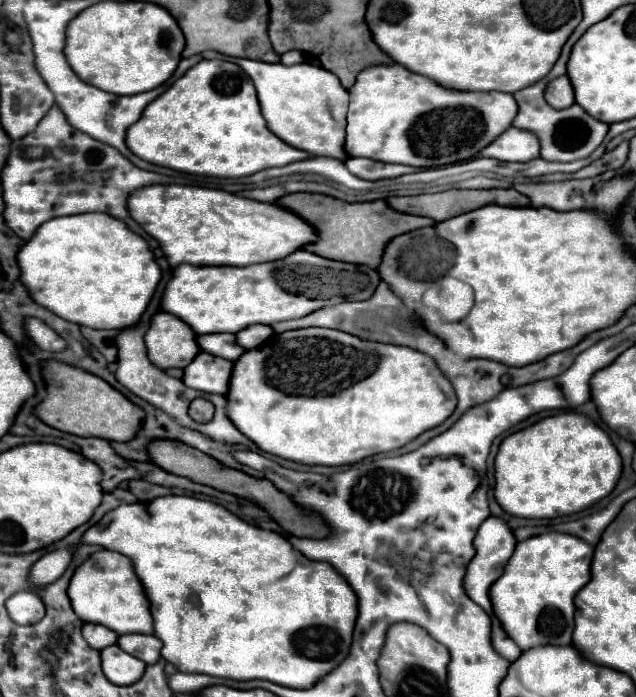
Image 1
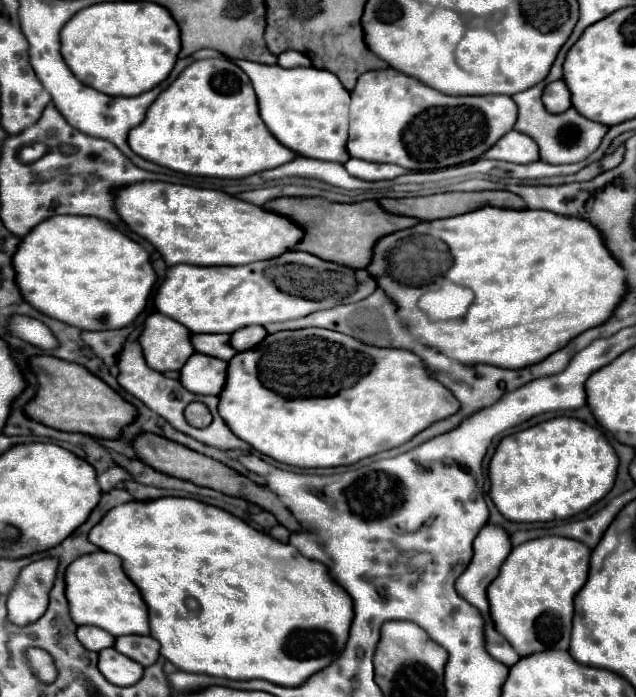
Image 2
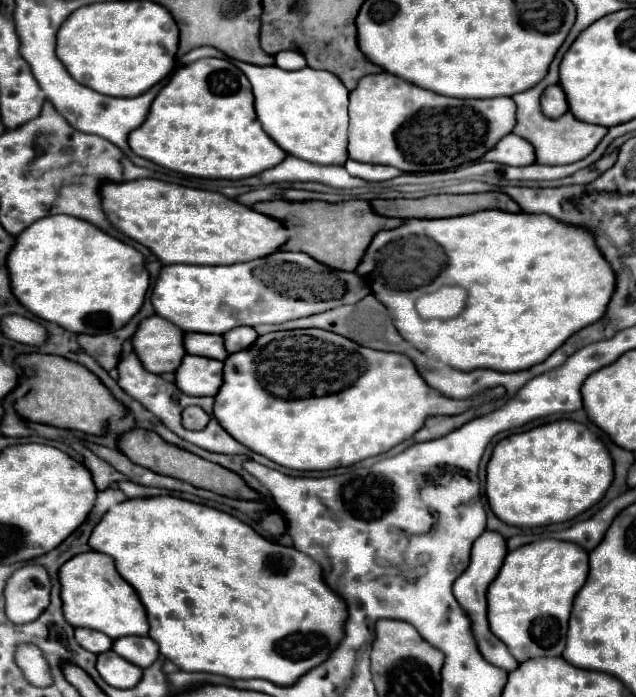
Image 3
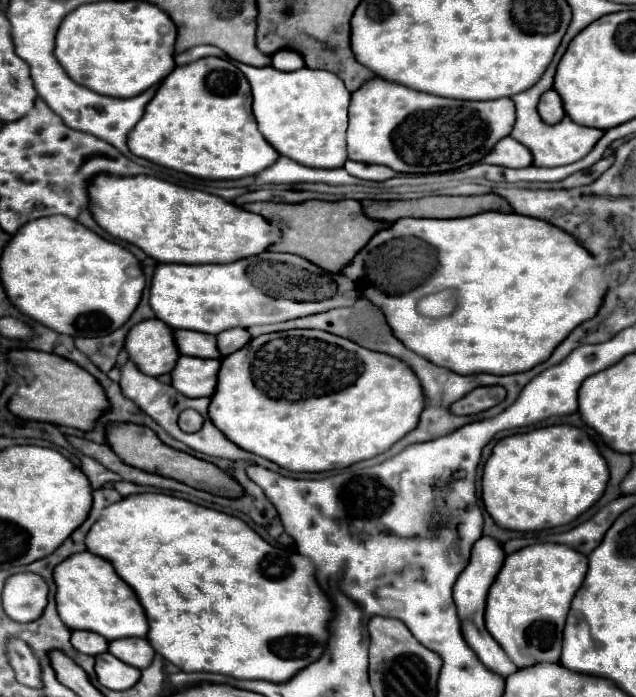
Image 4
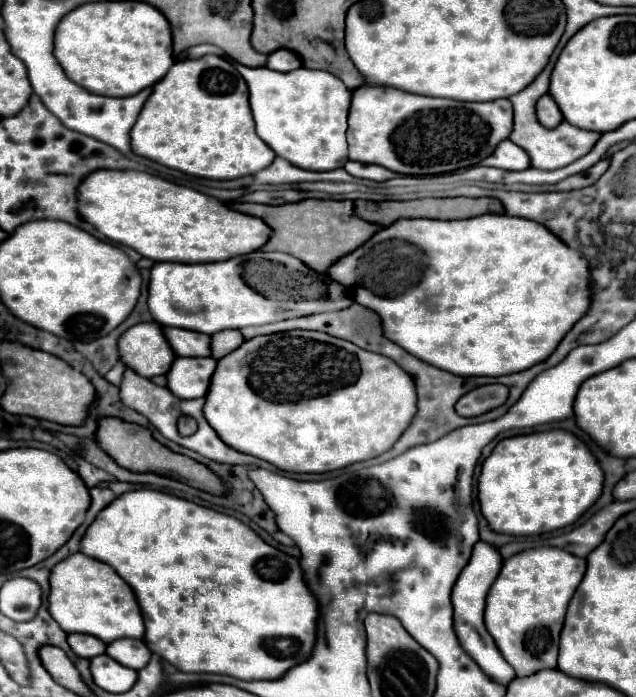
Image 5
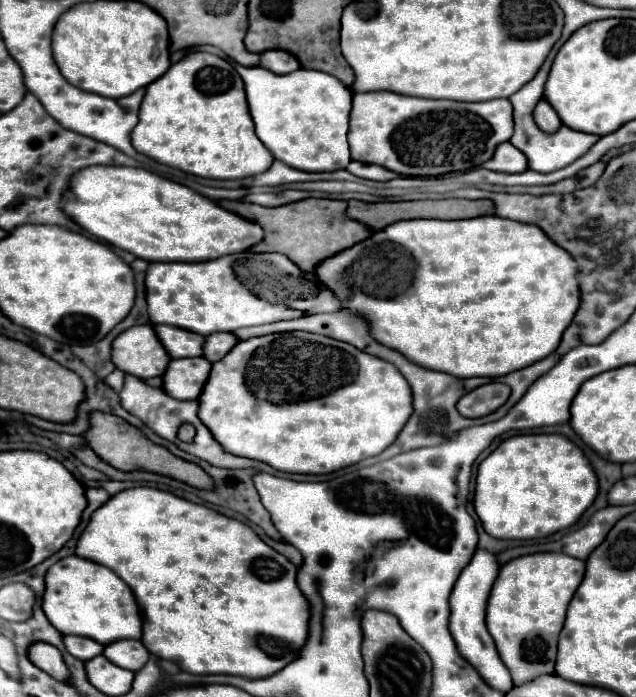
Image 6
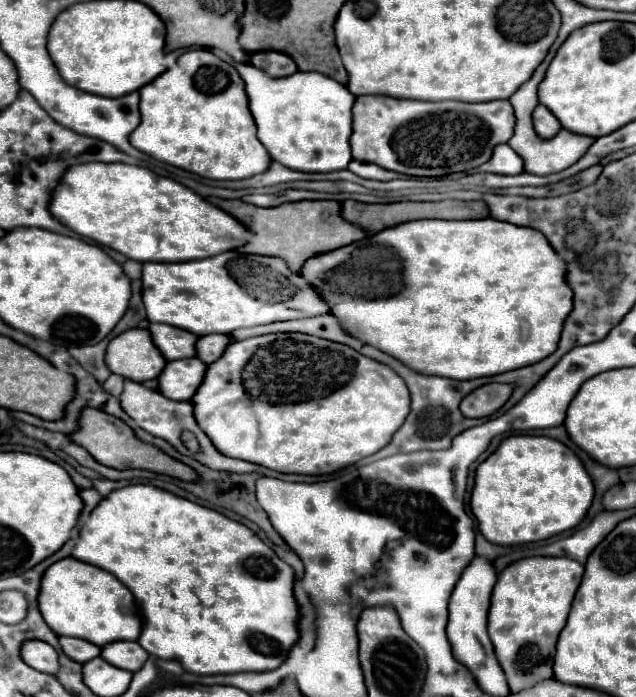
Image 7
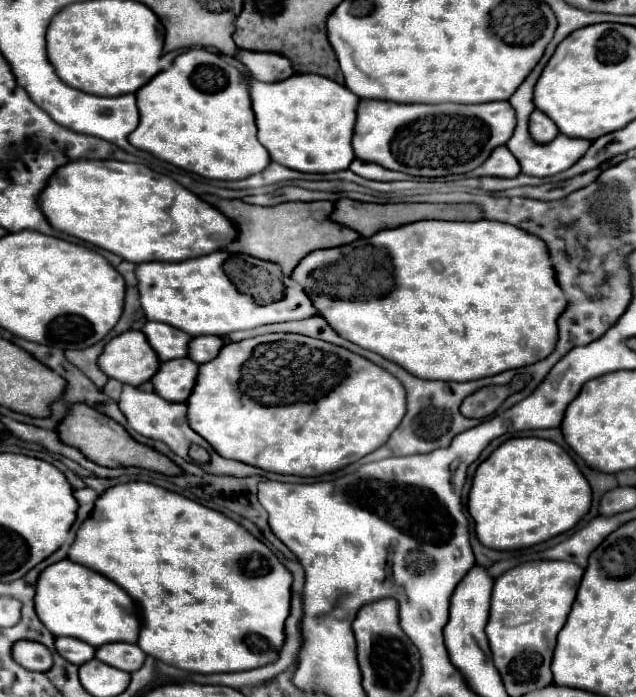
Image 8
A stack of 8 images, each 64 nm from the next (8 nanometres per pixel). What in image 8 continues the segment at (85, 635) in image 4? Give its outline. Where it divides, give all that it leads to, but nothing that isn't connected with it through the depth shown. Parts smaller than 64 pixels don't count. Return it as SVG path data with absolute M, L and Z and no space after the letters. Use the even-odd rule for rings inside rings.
M56 638L54 646L56 646L58 654L60 654L64 660L68 660L68 662L72 662L72 664L76 664L76 666L80 666L80 664L92 660L94 654L96 654L96 648L88 646L86 642L80 642L80 640L76 640L76 638Z

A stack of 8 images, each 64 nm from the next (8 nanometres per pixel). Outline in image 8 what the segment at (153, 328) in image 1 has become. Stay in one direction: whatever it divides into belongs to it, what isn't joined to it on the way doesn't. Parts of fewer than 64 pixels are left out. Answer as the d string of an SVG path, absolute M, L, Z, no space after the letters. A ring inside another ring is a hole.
M128 330L104 346L98 366L108 378L130 386L140 386L154 376L160 360L144 340L144 334L138 330Z

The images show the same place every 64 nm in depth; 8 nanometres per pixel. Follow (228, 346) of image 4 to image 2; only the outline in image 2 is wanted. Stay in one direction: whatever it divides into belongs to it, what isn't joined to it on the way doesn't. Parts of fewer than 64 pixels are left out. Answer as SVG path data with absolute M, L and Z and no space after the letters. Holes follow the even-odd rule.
M246 326L244 330L236 330L232 336L230 336L230 346L238 352L242 350L250 350L254 348L256 344L262 342L262 338L266 336L266 330L262 326Z

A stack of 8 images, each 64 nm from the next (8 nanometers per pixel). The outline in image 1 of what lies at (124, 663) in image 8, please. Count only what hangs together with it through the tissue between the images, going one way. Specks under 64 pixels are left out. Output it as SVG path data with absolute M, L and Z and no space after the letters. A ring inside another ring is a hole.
M124 634L118 638L118 646L134 658L140 658L144 664L156 664L160 658L162 642L152 634Z

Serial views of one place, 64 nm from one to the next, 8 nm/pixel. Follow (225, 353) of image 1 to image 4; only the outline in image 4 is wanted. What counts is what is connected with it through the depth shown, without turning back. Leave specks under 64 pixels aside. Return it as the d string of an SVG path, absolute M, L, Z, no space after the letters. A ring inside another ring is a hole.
M174 330L174 342L184 356L198 356L198 358L220 358L216 350L216 336L200 334L194 330Z

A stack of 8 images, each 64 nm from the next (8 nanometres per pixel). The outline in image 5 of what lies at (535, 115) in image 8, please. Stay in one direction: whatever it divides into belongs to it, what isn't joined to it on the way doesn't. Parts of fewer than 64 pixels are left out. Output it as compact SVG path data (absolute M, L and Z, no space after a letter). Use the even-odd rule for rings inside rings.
M544 94L538 102L536 102L536 116L538 116L538 120L540 120L540 124L544 126L544 128L556 128L560 122L562 122L562 114L560 114L560 110L558 110L558 106L554 104L554 100L548 96L548 94Z

